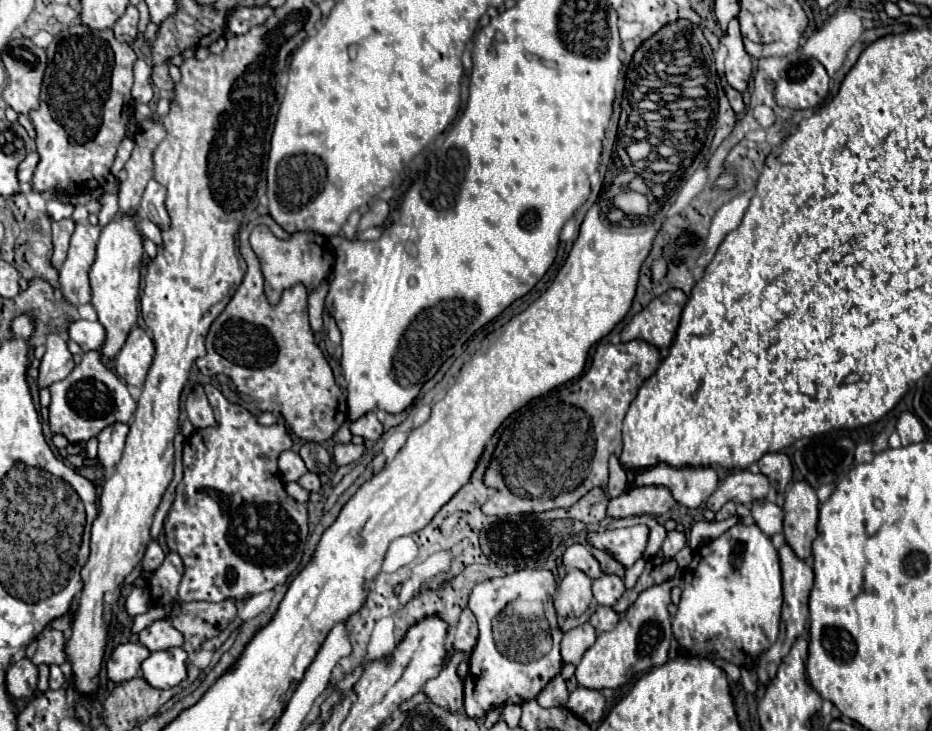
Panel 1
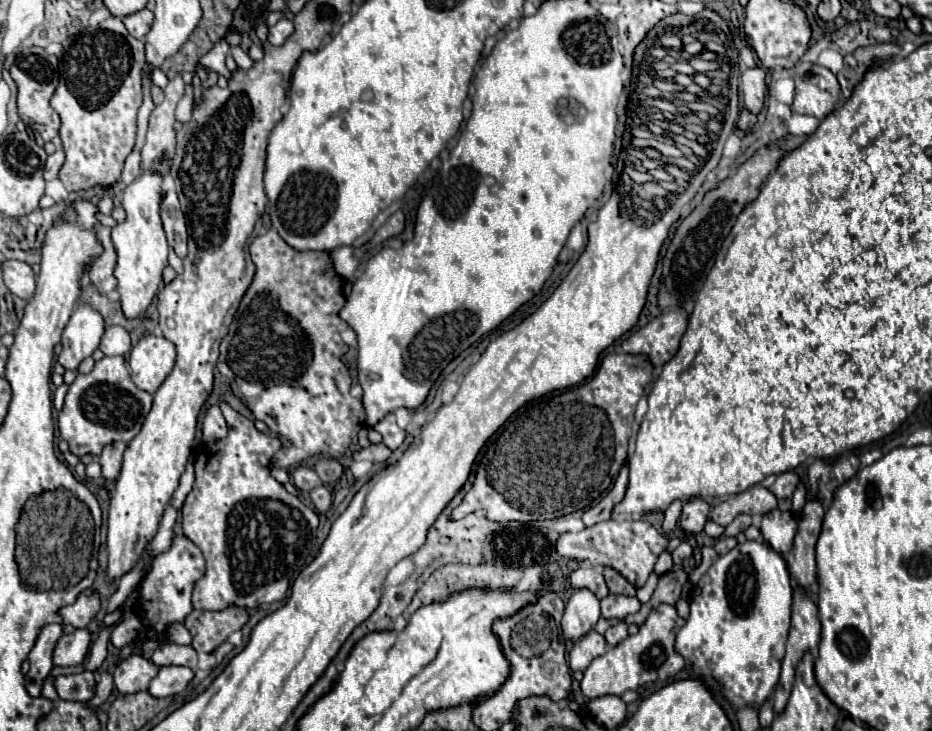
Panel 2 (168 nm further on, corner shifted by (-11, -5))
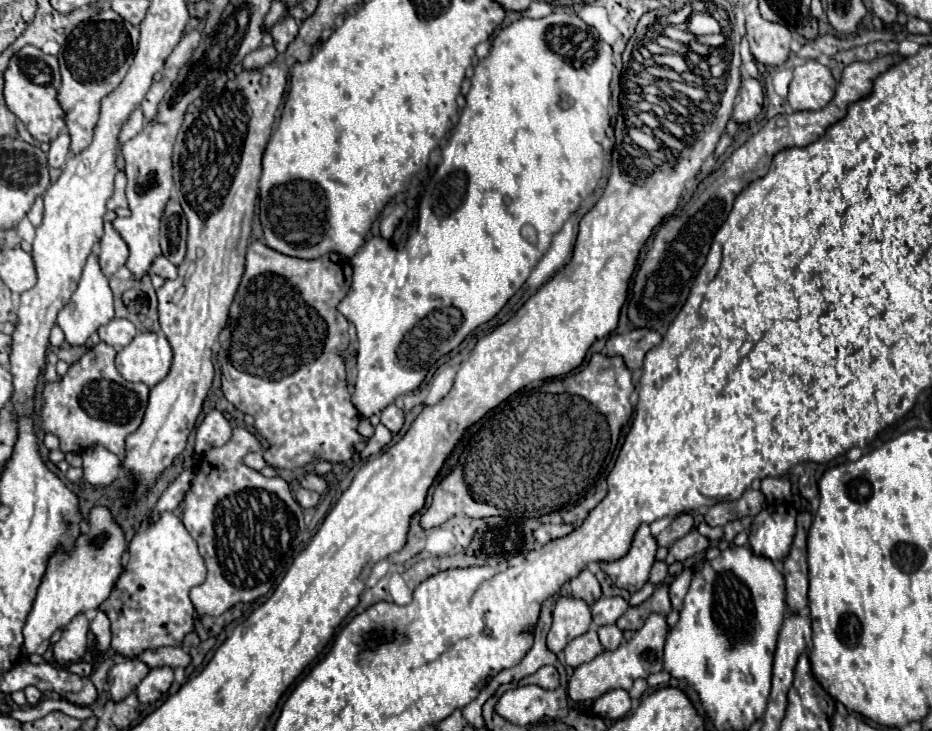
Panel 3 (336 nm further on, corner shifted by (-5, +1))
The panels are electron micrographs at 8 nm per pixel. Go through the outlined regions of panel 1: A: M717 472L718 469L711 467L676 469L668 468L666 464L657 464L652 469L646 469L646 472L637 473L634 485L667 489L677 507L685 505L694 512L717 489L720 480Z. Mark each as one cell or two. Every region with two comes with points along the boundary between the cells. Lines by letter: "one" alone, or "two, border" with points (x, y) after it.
A: one

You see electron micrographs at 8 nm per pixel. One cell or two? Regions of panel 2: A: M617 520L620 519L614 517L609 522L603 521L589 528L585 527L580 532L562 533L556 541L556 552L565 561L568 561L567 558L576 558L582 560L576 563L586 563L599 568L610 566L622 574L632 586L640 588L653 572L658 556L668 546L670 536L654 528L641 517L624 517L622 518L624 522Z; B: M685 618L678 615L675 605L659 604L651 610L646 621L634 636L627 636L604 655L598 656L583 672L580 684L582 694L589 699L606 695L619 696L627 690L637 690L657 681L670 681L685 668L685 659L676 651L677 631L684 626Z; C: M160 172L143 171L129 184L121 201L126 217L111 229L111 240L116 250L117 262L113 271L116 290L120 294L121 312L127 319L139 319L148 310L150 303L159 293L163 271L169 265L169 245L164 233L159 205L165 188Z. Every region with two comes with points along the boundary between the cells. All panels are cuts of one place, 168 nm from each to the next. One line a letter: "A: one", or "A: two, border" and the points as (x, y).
A: one
B: one
C: one

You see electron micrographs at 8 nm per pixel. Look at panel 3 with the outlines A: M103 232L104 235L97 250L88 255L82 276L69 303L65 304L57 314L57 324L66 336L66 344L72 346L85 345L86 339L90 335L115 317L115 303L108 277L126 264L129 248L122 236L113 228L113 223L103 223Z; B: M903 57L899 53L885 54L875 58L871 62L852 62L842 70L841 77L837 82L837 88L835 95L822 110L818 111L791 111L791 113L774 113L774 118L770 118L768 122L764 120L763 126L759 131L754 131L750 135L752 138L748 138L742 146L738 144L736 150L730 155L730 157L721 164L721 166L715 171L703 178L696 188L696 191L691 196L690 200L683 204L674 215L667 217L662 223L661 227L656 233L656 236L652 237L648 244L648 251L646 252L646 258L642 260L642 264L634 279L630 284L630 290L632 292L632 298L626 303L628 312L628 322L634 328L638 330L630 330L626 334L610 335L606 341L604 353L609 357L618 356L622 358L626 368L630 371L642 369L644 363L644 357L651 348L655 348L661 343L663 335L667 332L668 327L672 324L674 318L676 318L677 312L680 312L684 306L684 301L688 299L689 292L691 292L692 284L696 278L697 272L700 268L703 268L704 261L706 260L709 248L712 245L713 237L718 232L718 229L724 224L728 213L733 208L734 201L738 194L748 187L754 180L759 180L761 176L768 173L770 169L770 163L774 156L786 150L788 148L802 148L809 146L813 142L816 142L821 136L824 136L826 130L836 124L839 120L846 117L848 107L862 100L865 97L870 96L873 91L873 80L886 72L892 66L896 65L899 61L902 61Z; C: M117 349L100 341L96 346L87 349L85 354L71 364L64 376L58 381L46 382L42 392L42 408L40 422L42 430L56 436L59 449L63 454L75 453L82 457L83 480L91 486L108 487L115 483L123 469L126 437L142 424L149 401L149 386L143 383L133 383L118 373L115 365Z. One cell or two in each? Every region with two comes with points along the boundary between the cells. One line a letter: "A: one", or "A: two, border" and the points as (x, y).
A: two, border (97, 249), (99, 266), (108, 276)
B: two, border (638, 328), (647, 327), (657, 331), (662, 336)
C: two, border (81, 454), (84, 449), (94, 444), (99, 444), (113, 452), (121, 460)

